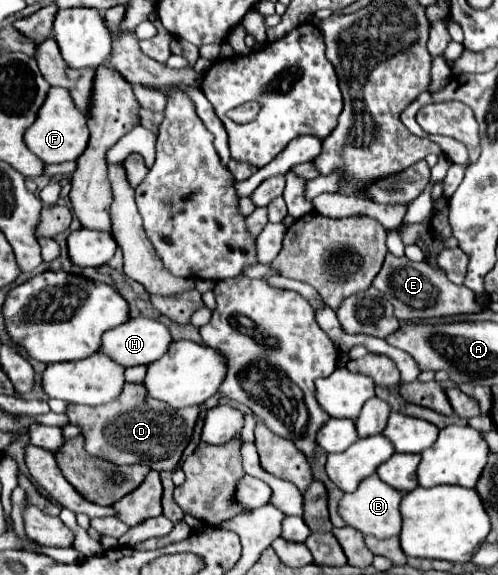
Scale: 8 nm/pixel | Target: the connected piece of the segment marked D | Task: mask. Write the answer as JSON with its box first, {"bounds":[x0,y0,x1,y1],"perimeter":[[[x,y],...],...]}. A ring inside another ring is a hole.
{"bounds":[69,383,199,471],"perimeter":[[[125,383],[123,393],[113,401],[97,407],[69,405],[69,421],[79,425],[85,437],[85,449],[89,455],[111,461],[115,465],[143,463],[155,471],[175,471],[179,459],[191,441],[199,407],[171,409],[163,401],[151,399],[143,383]]]}

